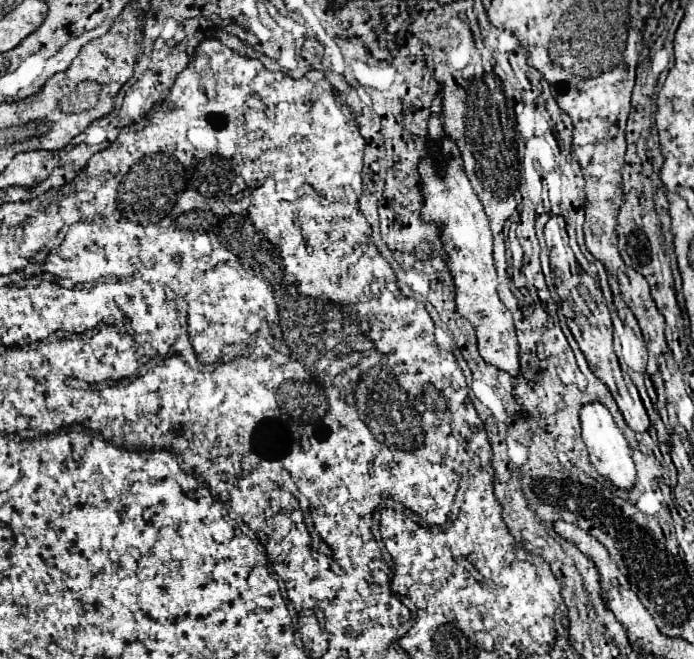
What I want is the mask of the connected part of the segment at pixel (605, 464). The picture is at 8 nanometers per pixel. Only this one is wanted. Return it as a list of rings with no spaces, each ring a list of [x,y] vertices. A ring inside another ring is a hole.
[[[590,402],[590,404],[582,406],[580,424],[582,424],[582,440],[584,440],[586,448],[590,450],[590,462],[598,470],[598,474],[608,478],[618,488],[630,490],[634,486],[634,478],[636,478],[634,462],[630,458],[630,446],[628,446],[624,434],[620,432],[620,428],[616,426],[608,408],[602,406],[602,402]]]

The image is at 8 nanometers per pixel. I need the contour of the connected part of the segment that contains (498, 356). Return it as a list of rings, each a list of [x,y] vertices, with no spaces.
[[[438,94],[432,102],[432,114],[428,120],[428,140],[442,144],[442,156],[448,158],[448,170],[444,178],[438,178],[434,174],[434,160],[424,158],[420,162],[420,174],[422,174],[422,190],[424,190],[424,208],[422,216],[428,222],[442,222],[442,242],[444,250],[450,256],[448,268],[452,272],[454,284],[456,284],[456,306],[458,312],[470,320],[470,324],[476,330],[478,336],[478,350],[480,356],[494,364],[496,368],[516,376],[518,366],[518,344],[512,324],[510,310],[500,302],[496,286],[496,268],[492,260],[492,232],[488,226],[488,216],[484,214],[484,208],[474,194],[466,174],[462,172],[462,160],[458,154],[458,148],[454,140],[448,140],[442,132],[440,122],[440,110],[442,110],[442,94]]]

